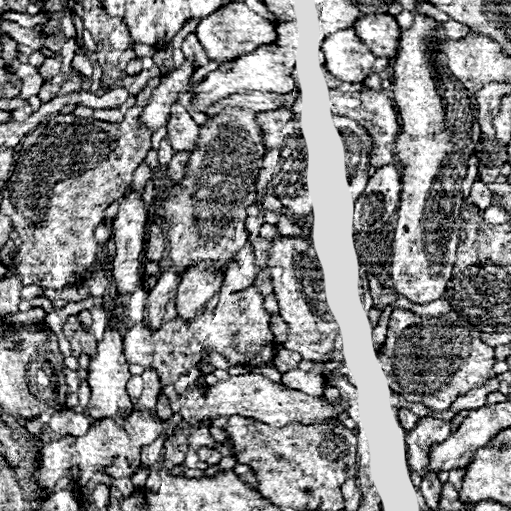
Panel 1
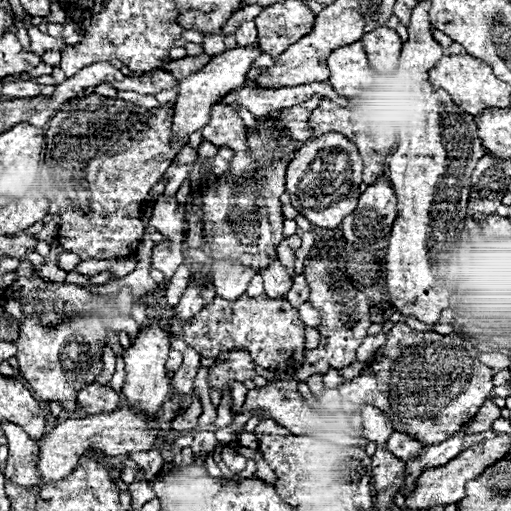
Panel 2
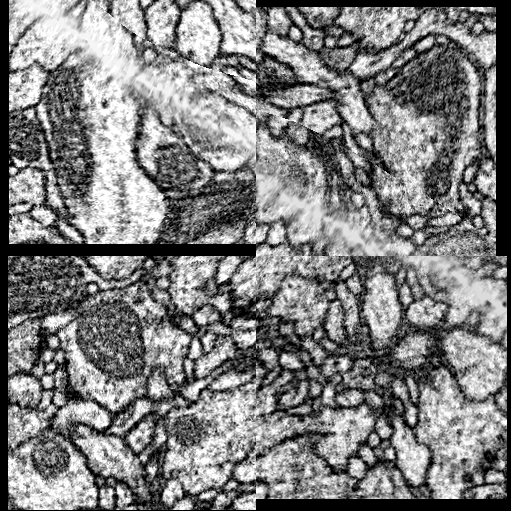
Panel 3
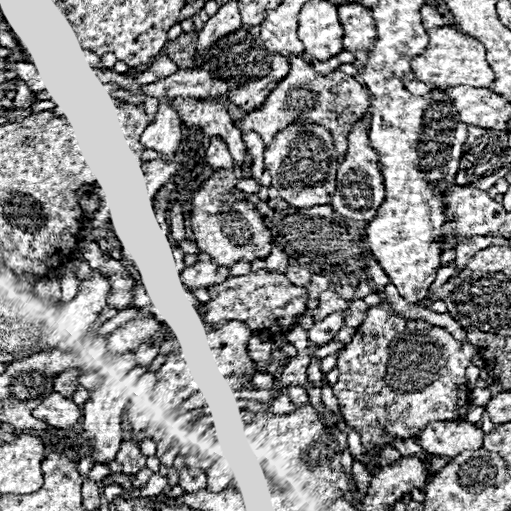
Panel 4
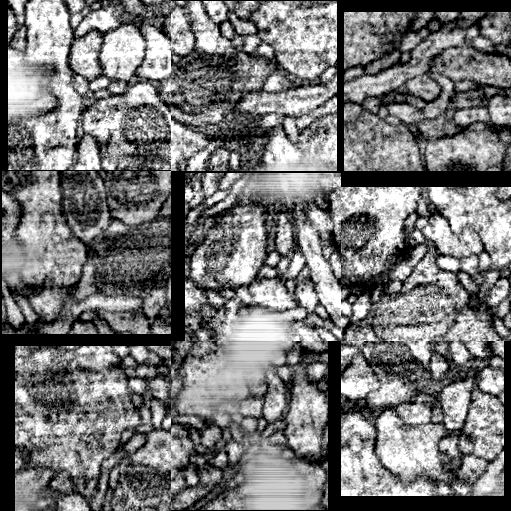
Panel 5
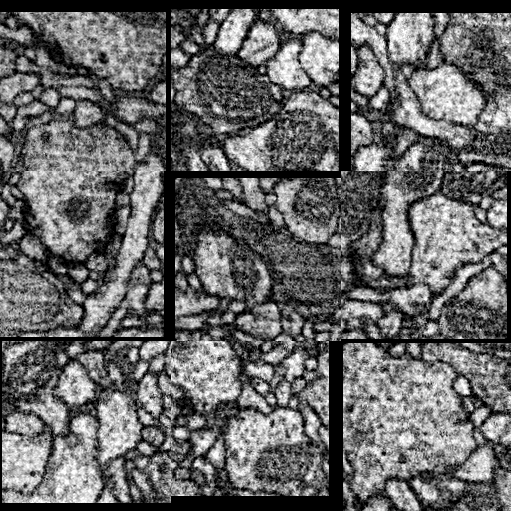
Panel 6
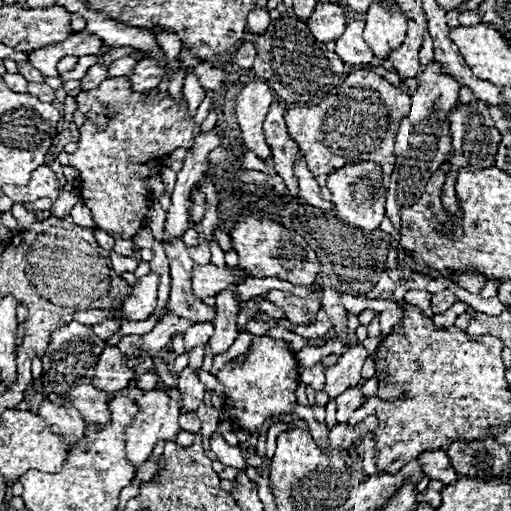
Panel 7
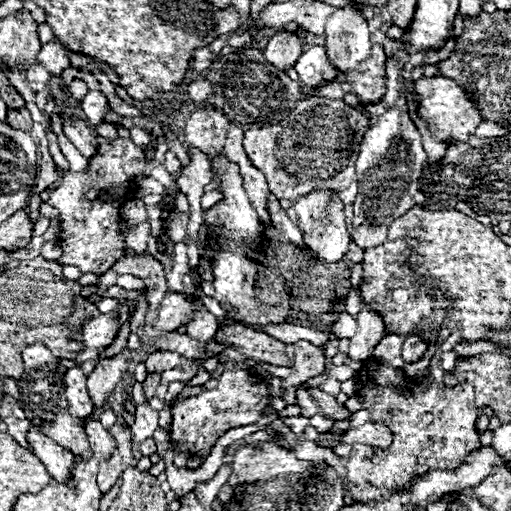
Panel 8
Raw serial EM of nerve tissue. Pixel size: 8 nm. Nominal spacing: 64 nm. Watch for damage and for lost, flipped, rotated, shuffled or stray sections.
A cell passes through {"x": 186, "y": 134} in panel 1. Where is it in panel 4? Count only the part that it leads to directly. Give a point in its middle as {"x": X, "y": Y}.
{"x": 214, "y": 120}

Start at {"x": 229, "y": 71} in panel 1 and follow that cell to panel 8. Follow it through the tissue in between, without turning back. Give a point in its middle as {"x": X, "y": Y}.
{"x": 313, "y": 67}

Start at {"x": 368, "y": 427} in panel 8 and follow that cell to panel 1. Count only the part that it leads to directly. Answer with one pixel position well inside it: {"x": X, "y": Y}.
{"x": 306, "y": 465}

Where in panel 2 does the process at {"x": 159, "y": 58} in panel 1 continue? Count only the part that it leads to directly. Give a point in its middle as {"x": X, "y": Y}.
{"x": 214, "y": 44}

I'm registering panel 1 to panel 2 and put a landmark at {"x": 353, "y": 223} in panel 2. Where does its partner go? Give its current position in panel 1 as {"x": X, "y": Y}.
{"x": 363, "y": 203}

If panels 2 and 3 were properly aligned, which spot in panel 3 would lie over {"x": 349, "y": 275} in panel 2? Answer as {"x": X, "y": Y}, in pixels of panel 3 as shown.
{"x": 206, "y": 221}

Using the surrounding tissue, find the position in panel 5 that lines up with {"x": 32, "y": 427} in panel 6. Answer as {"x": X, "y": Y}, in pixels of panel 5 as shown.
{"x": 399, "y": 420}

